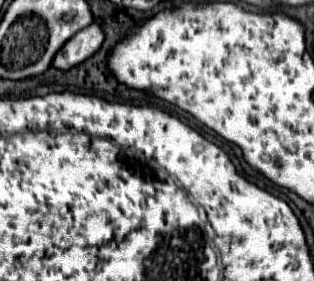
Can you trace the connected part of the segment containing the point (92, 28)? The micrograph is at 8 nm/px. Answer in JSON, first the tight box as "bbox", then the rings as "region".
{"bbox":[52,24,104,70],"region":[[[90,24],[88,28],[76,32],[66,44],[64,48],[60,48],[60,52],[56,52],[52,66],[58,70],[70,70],[72,66],[84,62],[86,58],[90,58],[100,44],[104,42],[104,32],[98,24]]]}

